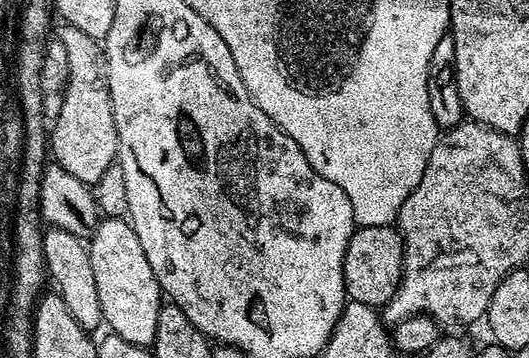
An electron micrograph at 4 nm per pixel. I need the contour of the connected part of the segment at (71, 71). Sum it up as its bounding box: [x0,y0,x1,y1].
[48,21,118,184]

